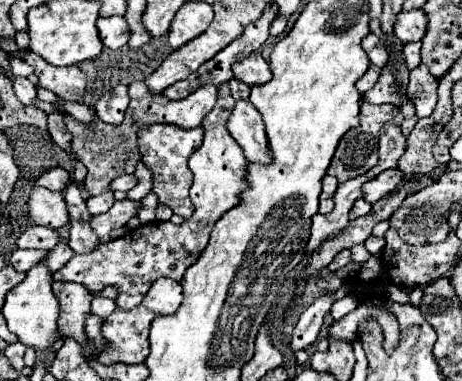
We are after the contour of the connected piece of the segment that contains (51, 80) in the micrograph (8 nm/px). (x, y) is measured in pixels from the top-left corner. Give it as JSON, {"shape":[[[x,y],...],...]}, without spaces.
{"shape":[[[31,51],[25,61],[35,67],[35,75],[39,79],[37,87],[53,91],[63,101],[81,99],[87,79],[85,79],[85,73],[77,65],[75,67],[51,67],[45,59],[39,59],[39,55]]]}

